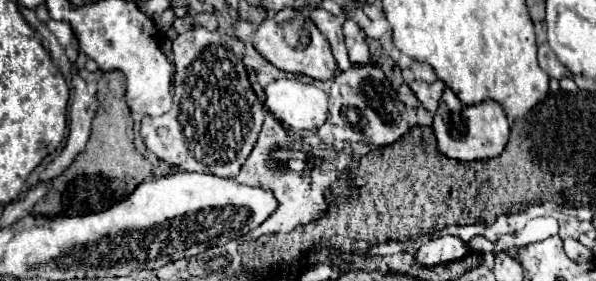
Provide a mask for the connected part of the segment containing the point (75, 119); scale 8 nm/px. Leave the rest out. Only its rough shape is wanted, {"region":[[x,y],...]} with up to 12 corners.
{"region":[[75,75],[69,107],[69,139],[39,175],[55,179],[85,149],[95,95]]}

